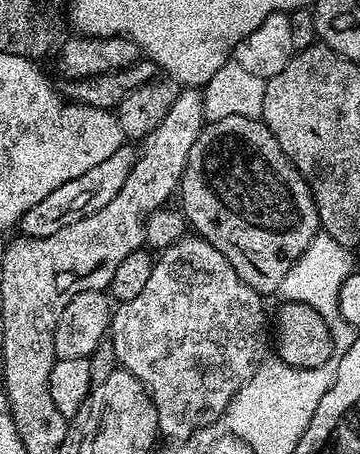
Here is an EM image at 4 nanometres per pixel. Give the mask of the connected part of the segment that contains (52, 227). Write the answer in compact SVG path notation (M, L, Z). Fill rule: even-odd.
M121 146L118 150L114 150L114 154L110 154L110 158L98 162L98 166L86 170L86 174L78 174L78 178L70 178L70 182L62 182L62 186L58 186L58 190L46 194L46 198L42 198L42 202L38 202L38 206L30 206L30 210L26 210L26 214L20 219L19 231L22 230L21 233L24 236L58 234L58 230L70 226L70 222L90 218L90 214L102 210L102 206L106 206L106 202L113 200L114 194L118 194L118 190L122 190L130 170L136 165L137 149L128 147L132 146Z

